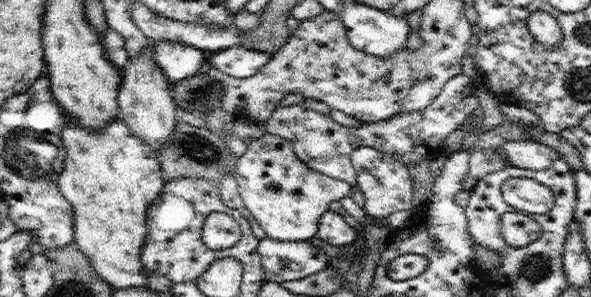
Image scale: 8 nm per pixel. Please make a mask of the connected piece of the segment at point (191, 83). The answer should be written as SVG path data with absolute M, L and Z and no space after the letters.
M207 63L188 79L172 82L173 100L176 101L176 105L195 116L204 117L221 106L223 84L207 82L208 66Z

